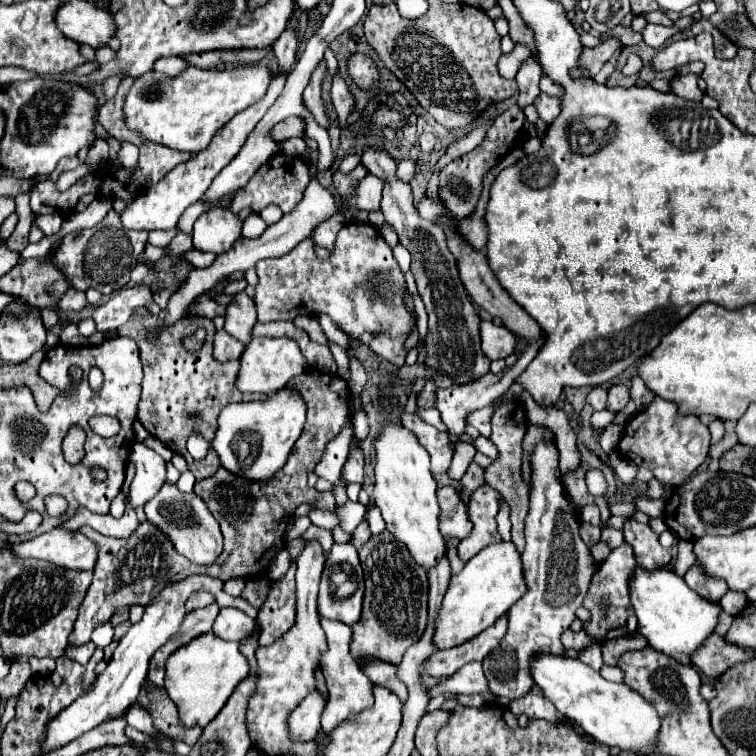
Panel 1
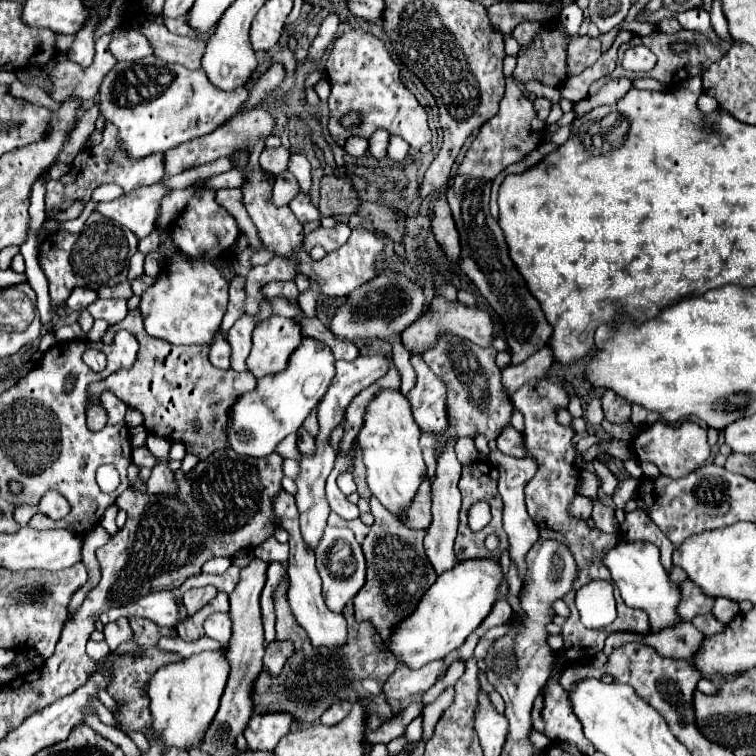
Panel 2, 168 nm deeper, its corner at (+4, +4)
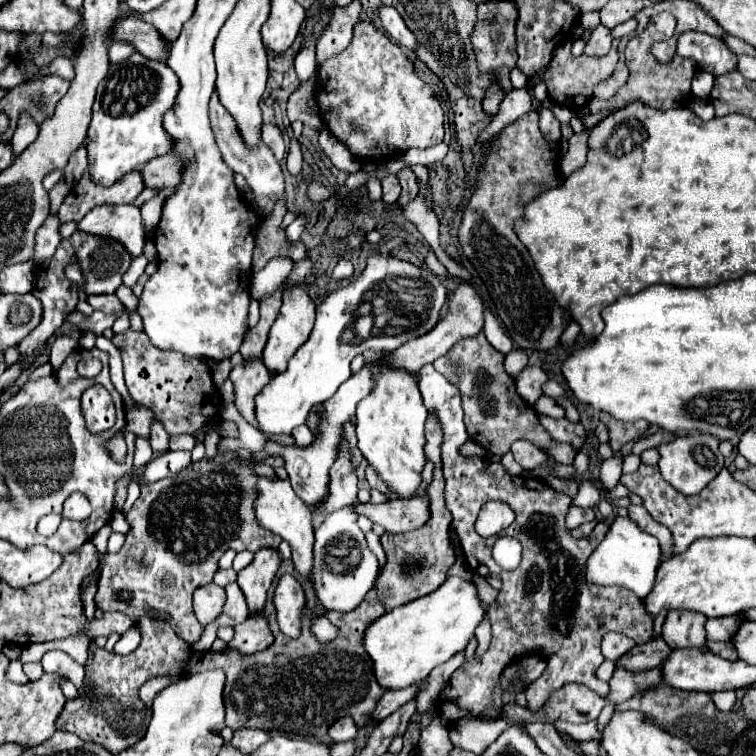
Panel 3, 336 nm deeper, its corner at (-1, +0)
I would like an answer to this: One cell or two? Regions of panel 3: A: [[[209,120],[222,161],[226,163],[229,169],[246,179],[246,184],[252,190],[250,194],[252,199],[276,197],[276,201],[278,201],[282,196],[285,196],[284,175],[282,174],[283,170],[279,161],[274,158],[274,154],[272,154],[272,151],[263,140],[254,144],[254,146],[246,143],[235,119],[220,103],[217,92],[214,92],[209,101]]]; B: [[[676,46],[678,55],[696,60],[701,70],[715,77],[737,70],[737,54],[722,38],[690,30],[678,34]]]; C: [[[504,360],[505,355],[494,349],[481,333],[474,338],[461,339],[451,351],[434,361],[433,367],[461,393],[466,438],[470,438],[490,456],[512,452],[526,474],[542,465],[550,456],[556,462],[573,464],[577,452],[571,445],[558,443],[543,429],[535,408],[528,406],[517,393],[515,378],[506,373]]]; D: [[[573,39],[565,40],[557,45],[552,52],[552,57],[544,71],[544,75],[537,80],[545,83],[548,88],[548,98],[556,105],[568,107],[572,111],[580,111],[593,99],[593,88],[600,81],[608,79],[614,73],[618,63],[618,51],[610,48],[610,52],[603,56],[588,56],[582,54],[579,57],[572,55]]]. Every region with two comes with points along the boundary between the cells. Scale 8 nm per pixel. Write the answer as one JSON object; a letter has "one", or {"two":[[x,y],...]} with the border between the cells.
{"A":"one","B":"one","C":{"two":[[510,450],[510,446],[517,439],[522,439],[532,442],[549,456]]},"D":"one"}

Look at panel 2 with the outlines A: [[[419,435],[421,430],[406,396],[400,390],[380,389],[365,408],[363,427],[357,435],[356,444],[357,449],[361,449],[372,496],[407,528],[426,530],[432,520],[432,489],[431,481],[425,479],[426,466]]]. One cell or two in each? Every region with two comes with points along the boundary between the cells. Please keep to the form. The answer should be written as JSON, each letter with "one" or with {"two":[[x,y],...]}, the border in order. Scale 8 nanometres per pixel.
{"A":{"two":[[425,479],[418,486],[415,496],[402,512],[400,518]]}}

